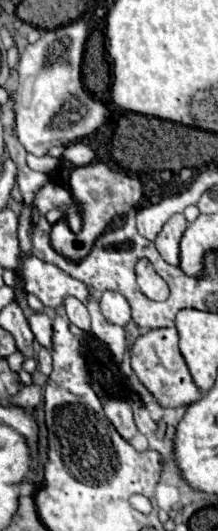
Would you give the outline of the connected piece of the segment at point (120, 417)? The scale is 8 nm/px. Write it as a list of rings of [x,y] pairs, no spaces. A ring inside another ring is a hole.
[[[110,399],[104,405],[104,413],[110,419],[110,423],[114,425],[114,429],[120,433],[122,439],[132,441],[132,437],[138,433],[132,413],[130,413],[130,405],[128,401],[120,401],[120,399]]]

